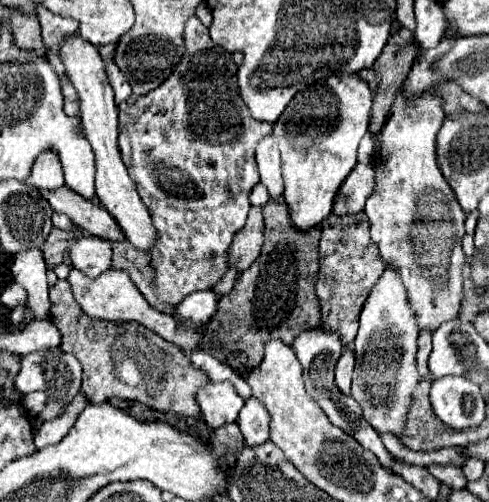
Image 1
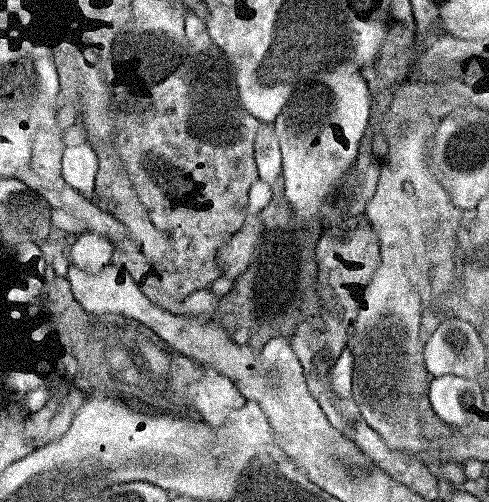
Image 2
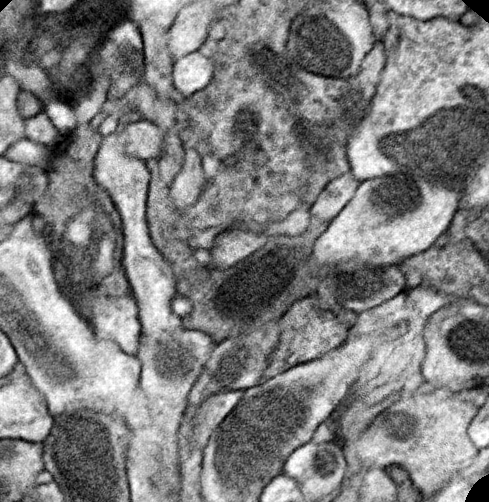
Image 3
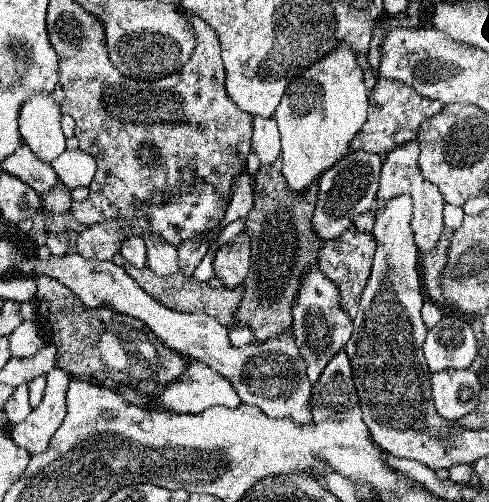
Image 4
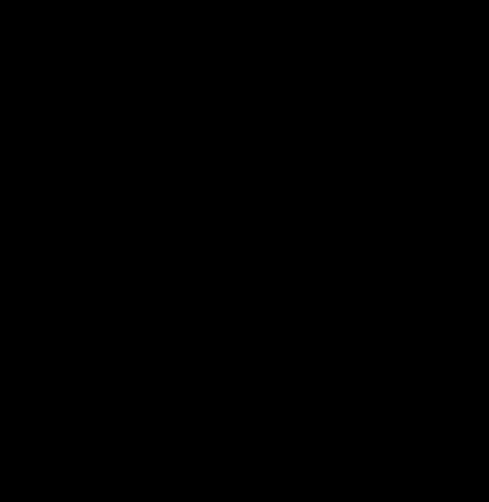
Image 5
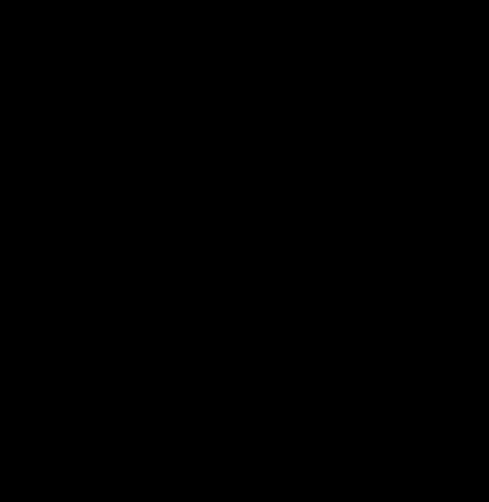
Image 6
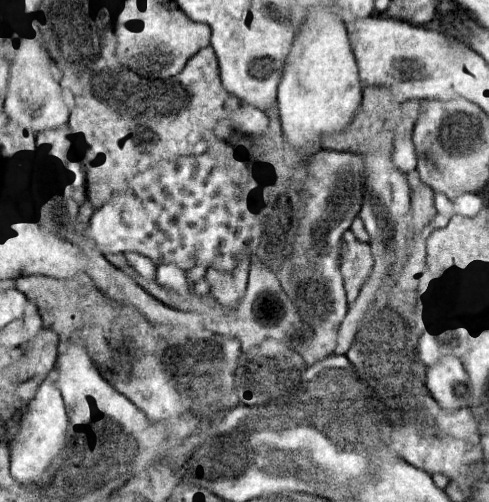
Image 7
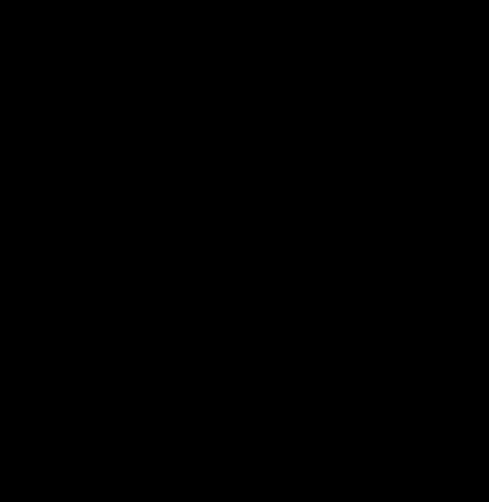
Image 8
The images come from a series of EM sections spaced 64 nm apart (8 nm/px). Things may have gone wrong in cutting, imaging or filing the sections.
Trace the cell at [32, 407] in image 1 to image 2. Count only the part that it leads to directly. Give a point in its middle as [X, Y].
[35, 400]

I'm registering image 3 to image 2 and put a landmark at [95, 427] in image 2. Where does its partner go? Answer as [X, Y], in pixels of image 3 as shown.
[14, 263]

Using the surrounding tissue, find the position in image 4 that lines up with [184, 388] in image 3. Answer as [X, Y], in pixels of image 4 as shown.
[302, 389]

